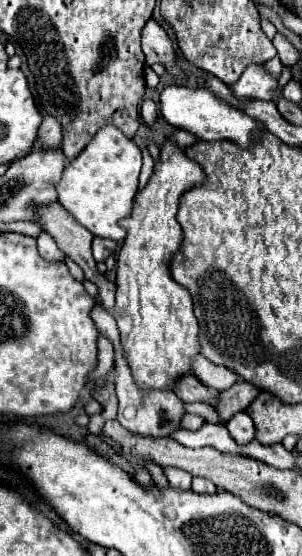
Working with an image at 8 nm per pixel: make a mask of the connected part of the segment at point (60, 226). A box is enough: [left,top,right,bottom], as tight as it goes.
[38,202,116,310]

